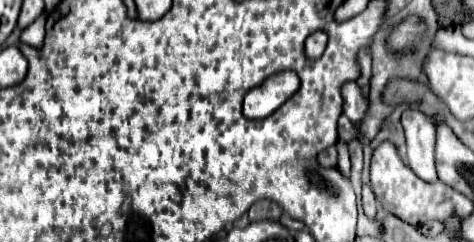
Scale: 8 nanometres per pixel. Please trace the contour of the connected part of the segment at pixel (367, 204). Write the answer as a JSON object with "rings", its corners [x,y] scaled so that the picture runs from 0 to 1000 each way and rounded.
{"rings":[[[772,760],[764,769],[762,810],[764,810],[764,851],[768,876],[772,876],[772,893],[789,901],[789,884],[793,884],[793,818],[781,769]]]}

